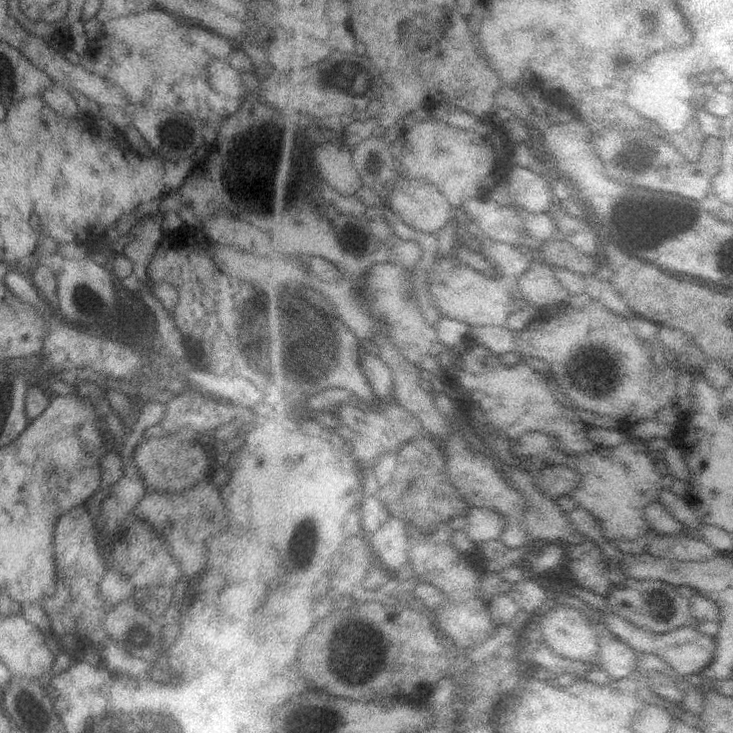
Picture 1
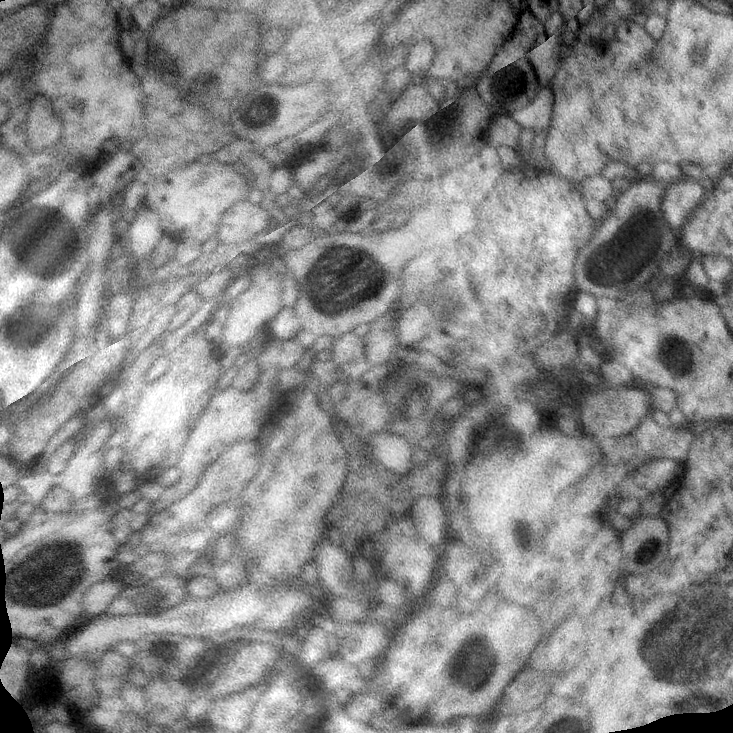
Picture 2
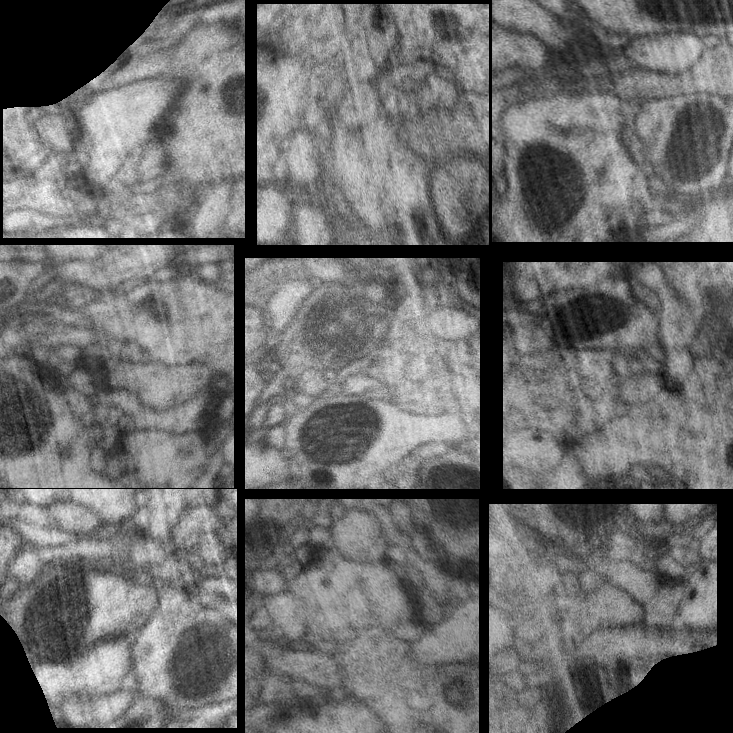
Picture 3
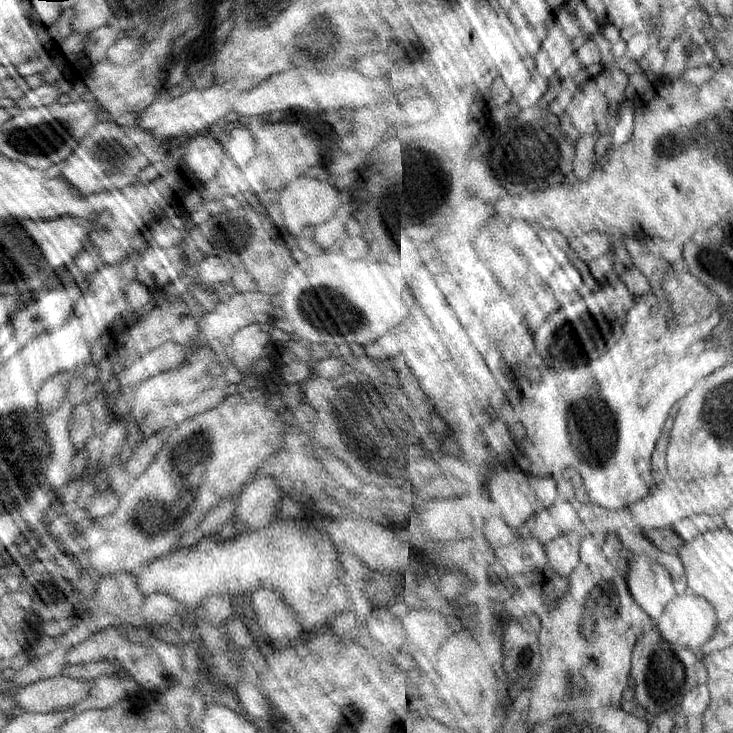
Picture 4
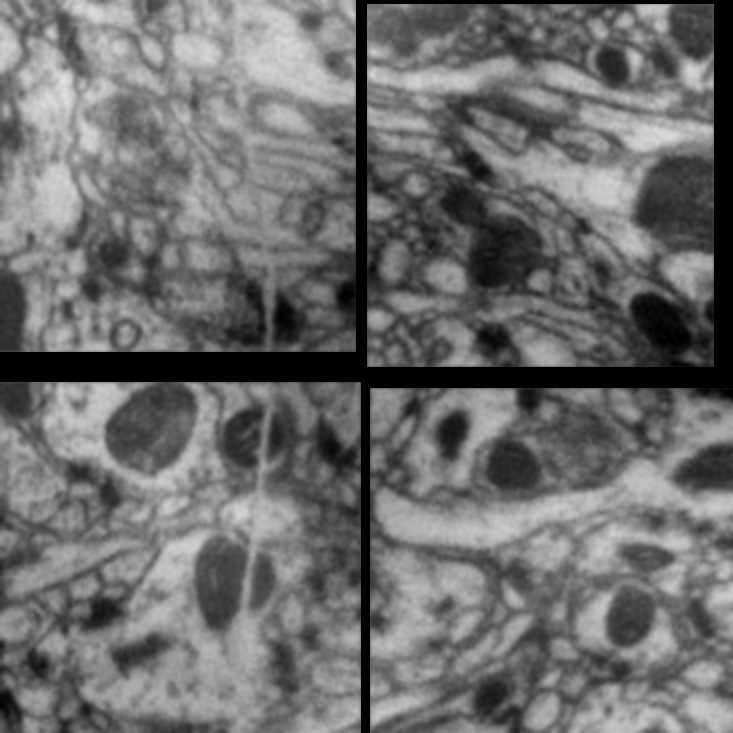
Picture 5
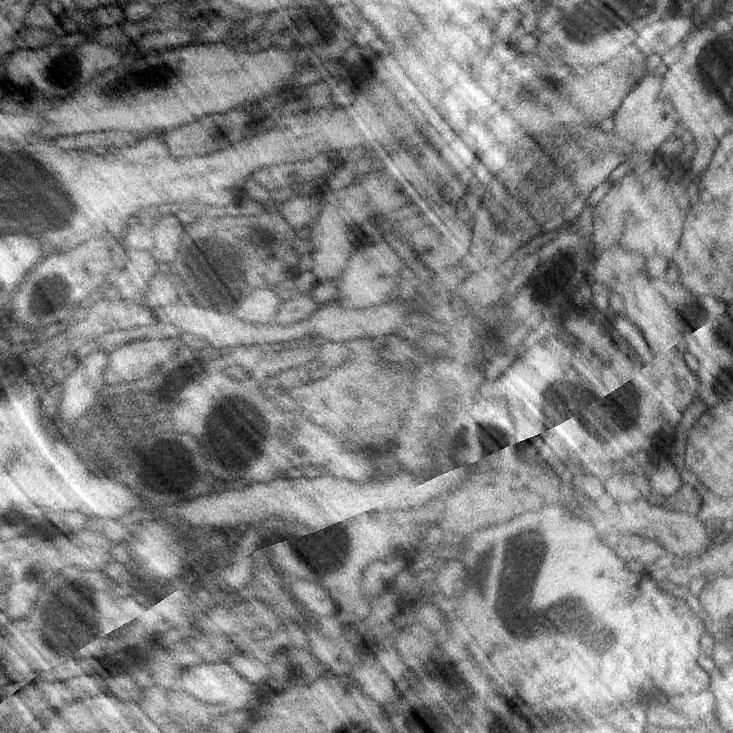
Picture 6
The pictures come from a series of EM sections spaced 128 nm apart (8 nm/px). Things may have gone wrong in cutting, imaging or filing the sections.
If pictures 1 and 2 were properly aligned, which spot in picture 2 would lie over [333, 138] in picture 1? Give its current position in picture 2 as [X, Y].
[314, 149]

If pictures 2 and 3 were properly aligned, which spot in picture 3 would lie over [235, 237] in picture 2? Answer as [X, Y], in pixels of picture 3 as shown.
[341, 526]

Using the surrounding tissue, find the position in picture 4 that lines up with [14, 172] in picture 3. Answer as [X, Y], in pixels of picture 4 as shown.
[118, 719]

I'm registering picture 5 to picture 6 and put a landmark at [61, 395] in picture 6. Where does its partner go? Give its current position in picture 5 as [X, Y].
[649, 413]

